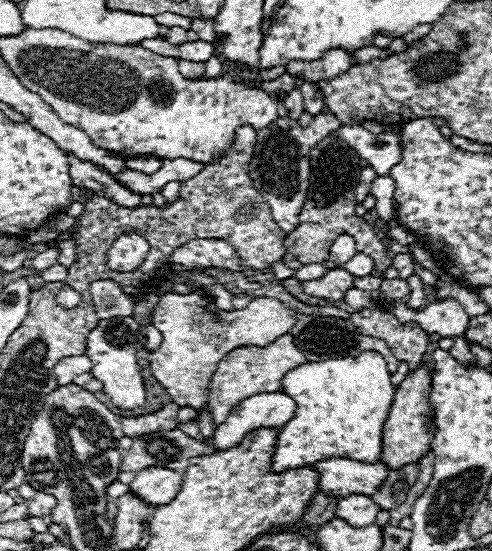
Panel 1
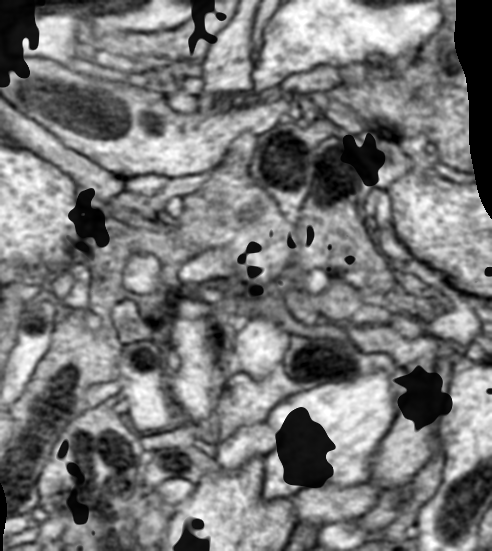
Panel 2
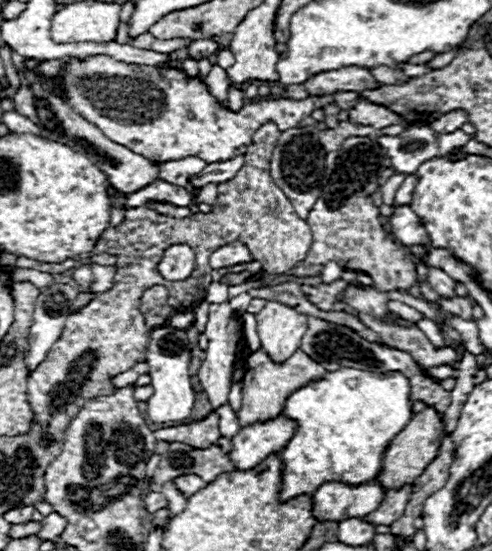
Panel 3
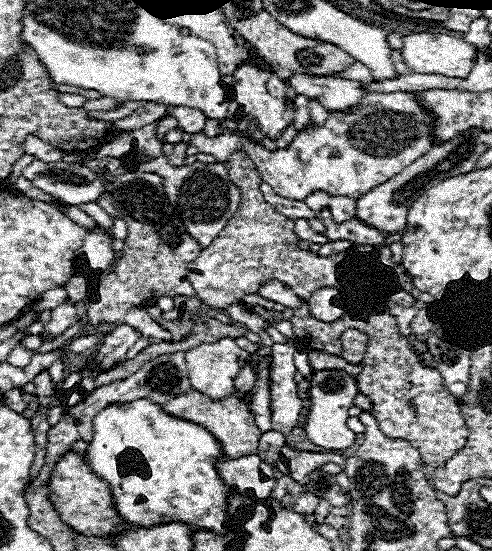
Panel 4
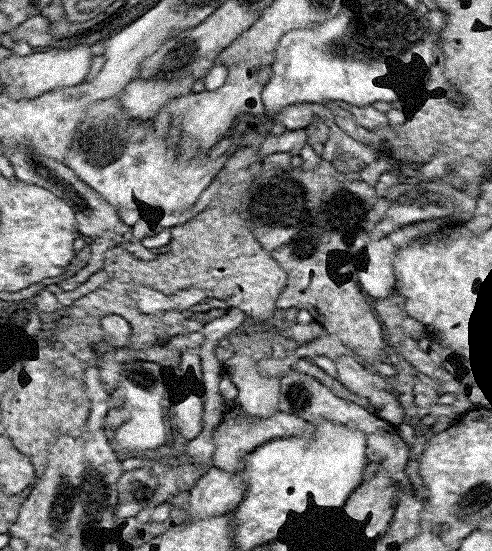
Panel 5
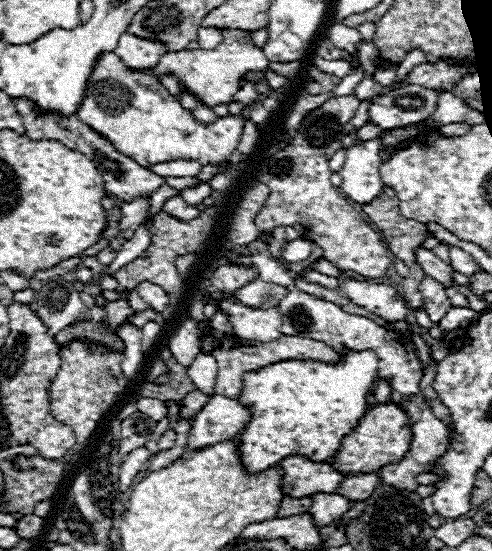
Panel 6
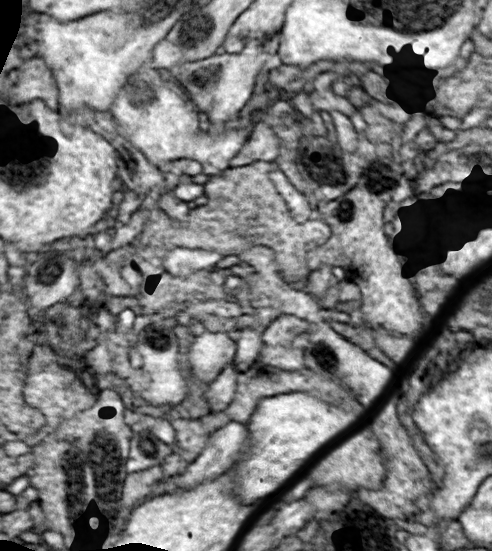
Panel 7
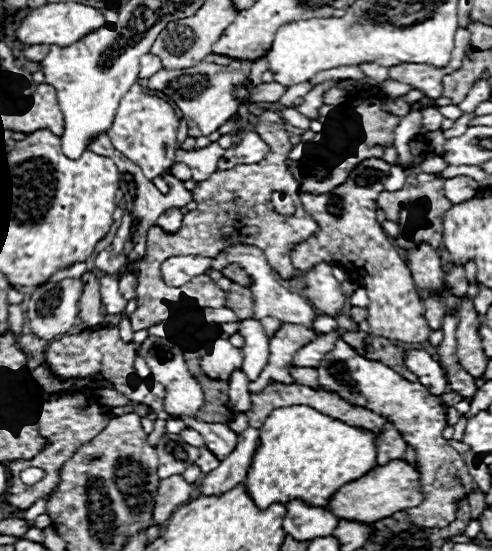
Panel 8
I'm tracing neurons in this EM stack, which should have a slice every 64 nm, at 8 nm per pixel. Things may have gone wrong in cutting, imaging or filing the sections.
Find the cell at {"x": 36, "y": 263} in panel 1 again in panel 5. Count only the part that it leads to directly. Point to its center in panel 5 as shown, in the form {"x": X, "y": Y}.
{"x": 46, "y": 301}

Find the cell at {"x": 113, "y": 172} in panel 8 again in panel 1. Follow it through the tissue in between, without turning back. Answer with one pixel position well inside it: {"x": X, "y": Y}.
{"x": 12, "y": 179}

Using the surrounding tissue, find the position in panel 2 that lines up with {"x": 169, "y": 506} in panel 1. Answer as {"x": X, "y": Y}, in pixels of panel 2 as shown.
{"x": 185, "y": 514}

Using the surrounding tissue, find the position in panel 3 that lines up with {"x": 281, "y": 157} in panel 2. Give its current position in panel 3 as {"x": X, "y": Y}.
{"x": 299, "y": 160}

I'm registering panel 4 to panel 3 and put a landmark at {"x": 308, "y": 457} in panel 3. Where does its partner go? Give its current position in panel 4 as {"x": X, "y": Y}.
{"x": 193, "y": 490}

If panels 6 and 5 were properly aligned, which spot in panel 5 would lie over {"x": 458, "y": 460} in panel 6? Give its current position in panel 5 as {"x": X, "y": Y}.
{"x": 434, "y": 543}

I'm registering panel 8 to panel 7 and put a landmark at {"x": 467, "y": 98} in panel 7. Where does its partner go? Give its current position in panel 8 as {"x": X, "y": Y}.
{"x": 463, "y": 86}

